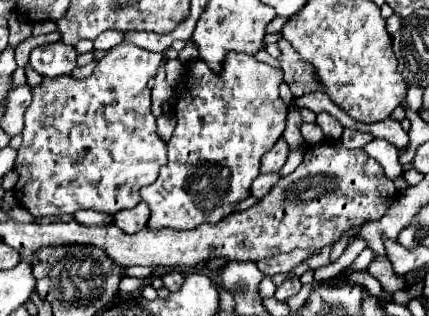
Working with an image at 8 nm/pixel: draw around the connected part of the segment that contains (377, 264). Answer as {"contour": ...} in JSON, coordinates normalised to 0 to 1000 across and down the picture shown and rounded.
{"contour":[[[876,810],[876,816],[867,823],[867,835],[858,842],[858,861],[862,861],[862,867],[890,899],[890,911],[904,924],[904,937],[900,937],[895,949],[909,949],[909,930],[914,930],[914,924],[923,924],[923,918],[942,911],[942,899],[951,899],[951,886],[923,873],[909,823],[900,823],[900,816],[890,816],[890,810]]]}

